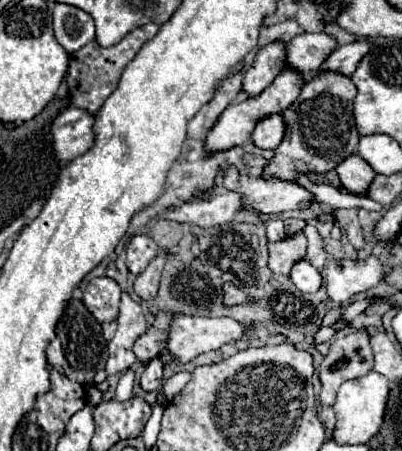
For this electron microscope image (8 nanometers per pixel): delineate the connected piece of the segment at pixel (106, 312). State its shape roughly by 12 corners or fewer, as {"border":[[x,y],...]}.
{"border":[[108,276],[84,288],[84,304],[100,322],[118,318],[120,286]]}

